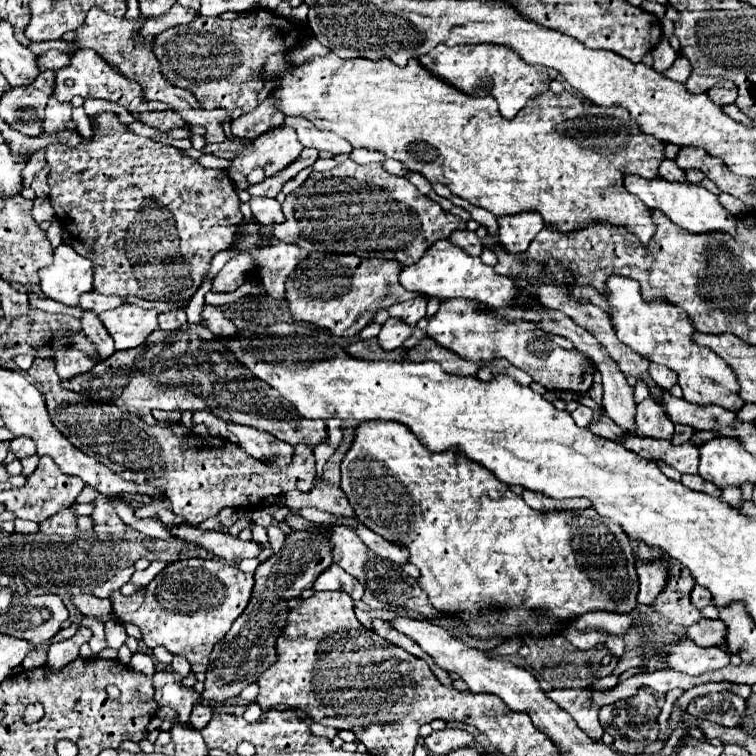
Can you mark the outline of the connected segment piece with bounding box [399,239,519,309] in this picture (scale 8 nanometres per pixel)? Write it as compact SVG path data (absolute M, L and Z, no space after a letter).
M449 239L437 241L435 245L431 245L431 249L427 249L427 253L423 253L423 257L417 263L413 263L411 267L403 267L399 281L407 291L425 293L429 297L439 297L439 299L449 299L449 297L479 299L495 309L513 305L515 297L519 295L519 289L515 287L513 279L505 275L497 275L491 265L485 265L479 257L467 255L461 247L453 245Z

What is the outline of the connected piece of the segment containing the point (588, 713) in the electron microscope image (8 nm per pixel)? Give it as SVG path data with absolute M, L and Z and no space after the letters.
M629 677L615 685L609 691L587 691L587 689L553 689L551 699L563 710L567 711L575 720L578 727L591 739L601 739L603 727L597 719L597 713L603 705L615 703L617 699L627 699L637 693L635 677Z

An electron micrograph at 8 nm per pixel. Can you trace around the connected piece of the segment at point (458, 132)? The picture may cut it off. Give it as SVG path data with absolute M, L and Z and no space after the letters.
M335 53L313 57L299 67L287 69L281 75L277 97L277 107L285 115L309 119L317 129L331 131L347 139L353 149L363 147L379 151L385 157L393 157L407 169L419 171L427 181L449 187L453 195L491 211L495 217L537 211L545 223L555 225L559 231L581 229L583 225L597 221L623 225L641 237L643 245L649 243L655 233L649 207L623 187L623 175L635 173L647 179L657 177L655 169L665 157L665 143L639 133L639 127L631 117L627 117L625 109L599 109L567 91L561 95L549 91L531 101L521 115L509 121L499 115L497 101L493 97L461 93L447 81L439 81L437 75L429 73L429 69L415 59L405 67L399 67L391 61L341 59Z

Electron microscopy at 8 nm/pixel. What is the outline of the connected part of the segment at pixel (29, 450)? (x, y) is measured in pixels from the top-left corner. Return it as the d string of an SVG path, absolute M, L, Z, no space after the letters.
M15 437L11 441L11 451L15 453L17 459L25 459L25 457L35 453L35 443L31 439L27 439L27 437Z

